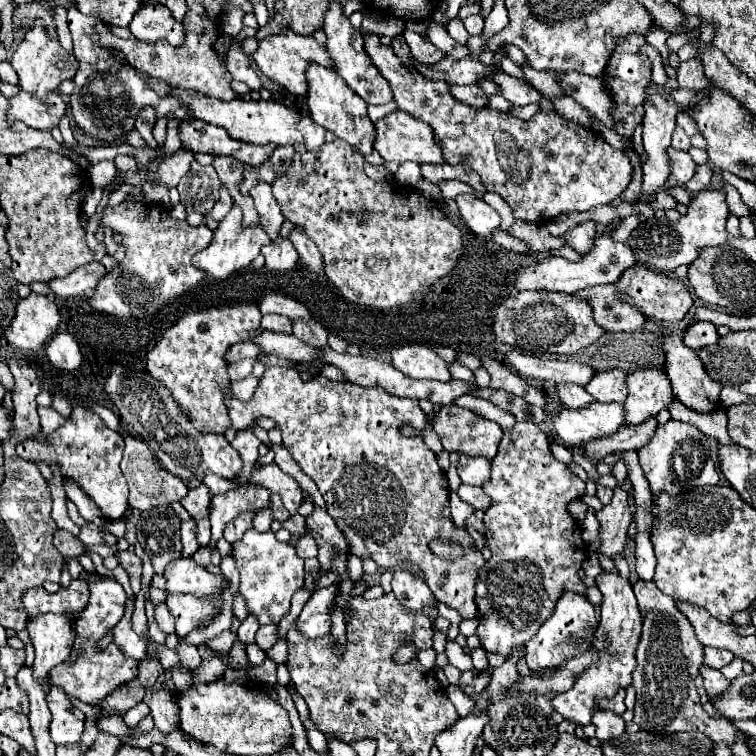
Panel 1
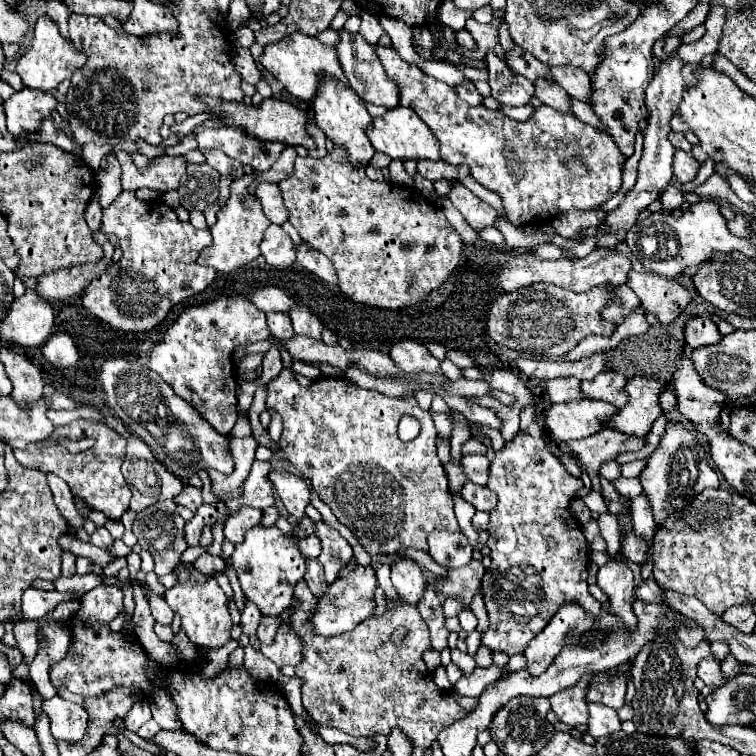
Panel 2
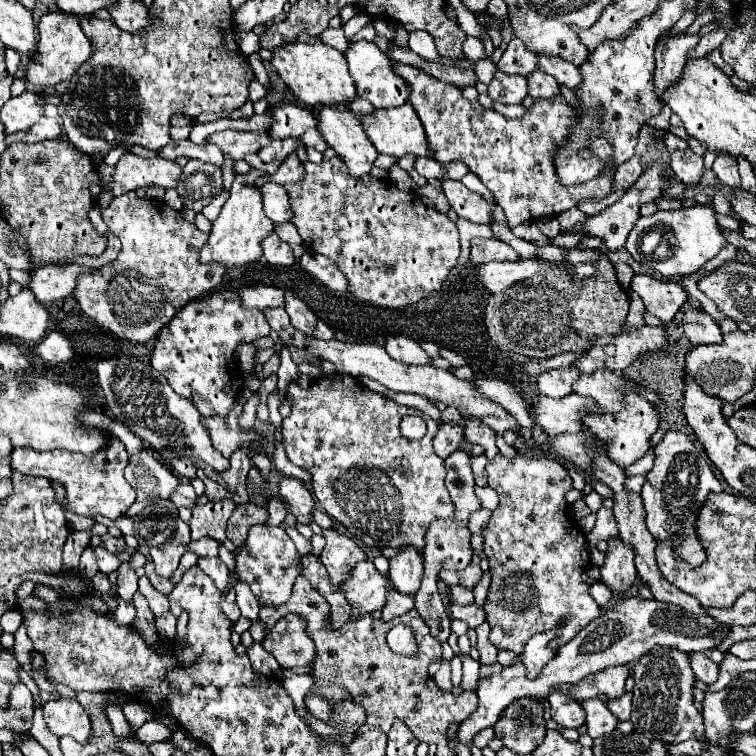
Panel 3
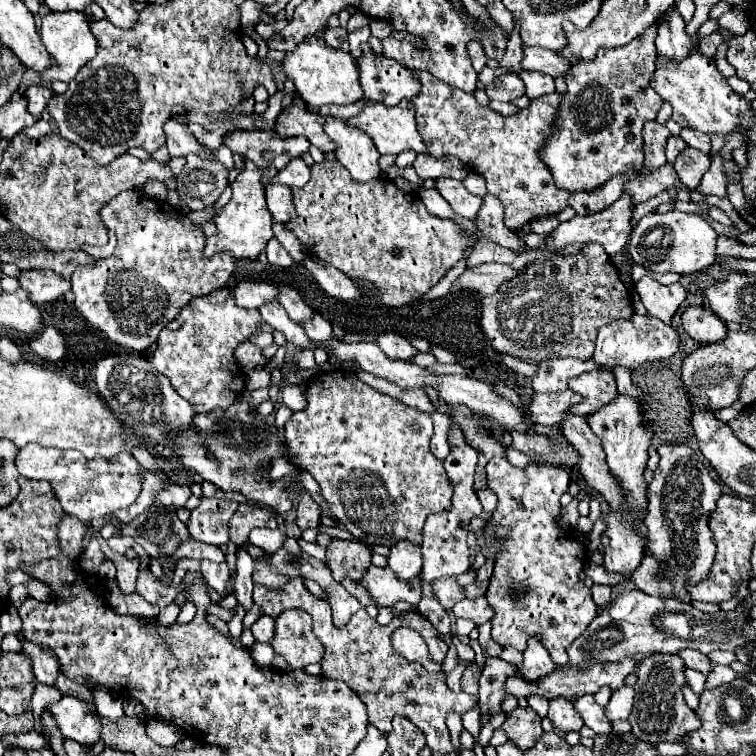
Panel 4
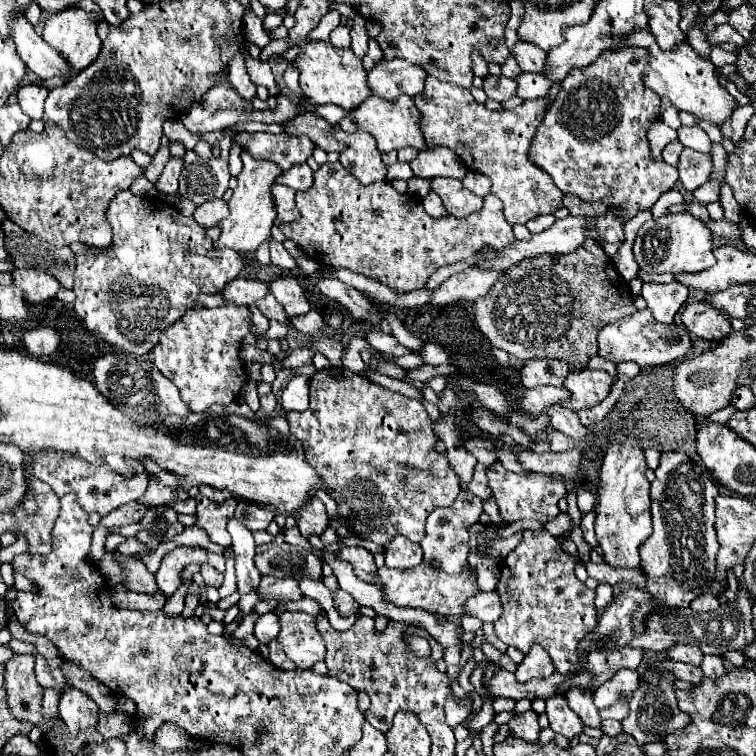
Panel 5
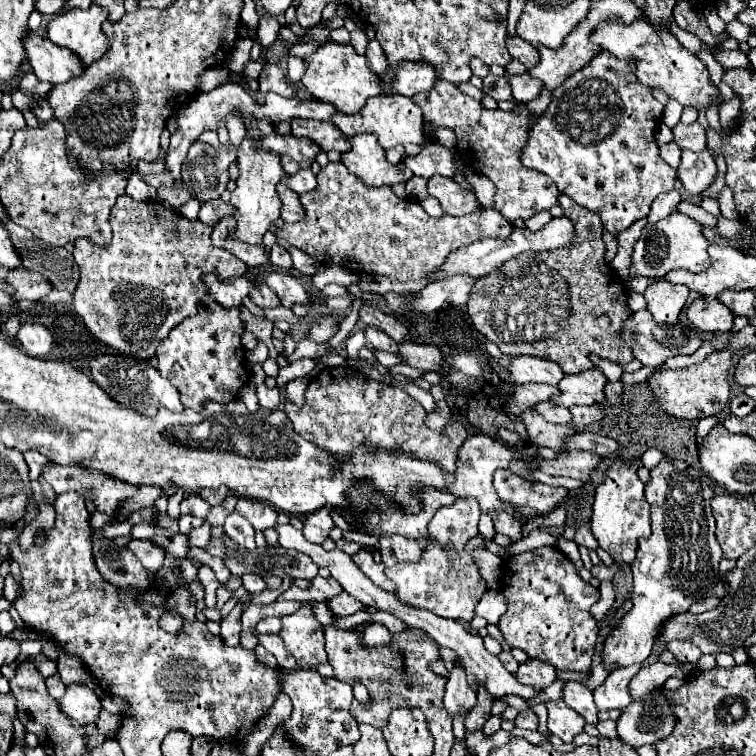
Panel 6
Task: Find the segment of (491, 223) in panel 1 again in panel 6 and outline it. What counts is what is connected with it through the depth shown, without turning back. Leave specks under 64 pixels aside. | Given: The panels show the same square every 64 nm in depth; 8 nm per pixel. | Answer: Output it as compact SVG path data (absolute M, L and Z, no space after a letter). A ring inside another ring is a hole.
M432 176L428 180L428 192L440 200L444 212L450 216L466 216L480 210L478 198L450 178Z

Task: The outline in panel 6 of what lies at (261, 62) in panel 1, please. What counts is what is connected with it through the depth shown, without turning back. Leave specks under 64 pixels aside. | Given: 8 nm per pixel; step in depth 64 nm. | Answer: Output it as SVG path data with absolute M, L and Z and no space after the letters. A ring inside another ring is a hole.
M326 42L318 46L318 50L304 58L306 74L302 76L304 88L320 102L334 104L344 114L354 114L364 106L364 102L372 96L380 94L380 86L376 86L376 74L368 70L366 56L358 56L354 48L340 46L336 42Z

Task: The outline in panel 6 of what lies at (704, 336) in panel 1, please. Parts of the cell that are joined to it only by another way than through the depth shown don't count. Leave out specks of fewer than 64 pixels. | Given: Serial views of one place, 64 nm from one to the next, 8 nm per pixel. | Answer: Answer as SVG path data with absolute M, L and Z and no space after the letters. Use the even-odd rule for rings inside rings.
M698 298L686 308L686 318L702 332L730 332L732 312L716 298Z

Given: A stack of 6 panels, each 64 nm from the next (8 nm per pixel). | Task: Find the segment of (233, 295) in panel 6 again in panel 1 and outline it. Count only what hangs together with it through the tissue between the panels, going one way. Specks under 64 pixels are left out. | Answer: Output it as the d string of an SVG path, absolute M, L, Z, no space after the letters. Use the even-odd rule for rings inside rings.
M268 294L260 300L258 304L260 312L262 314L280 314L280 316L286 316L288 320L292 322L310 322L314 320L312 314L308 312L308 308L302 304L302 302L296 302L288 296L282 296L282 294Z

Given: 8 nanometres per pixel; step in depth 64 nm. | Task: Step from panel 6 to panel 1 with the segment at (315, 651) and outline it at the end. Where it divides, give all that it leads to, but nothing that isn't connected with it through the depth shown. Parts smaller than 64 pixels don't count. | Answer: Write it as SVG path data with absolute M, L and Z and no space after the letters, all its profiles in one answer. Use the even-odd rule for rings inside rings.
M278 640L270 650L266 650L266 656L276 664L286 662L286 640Z

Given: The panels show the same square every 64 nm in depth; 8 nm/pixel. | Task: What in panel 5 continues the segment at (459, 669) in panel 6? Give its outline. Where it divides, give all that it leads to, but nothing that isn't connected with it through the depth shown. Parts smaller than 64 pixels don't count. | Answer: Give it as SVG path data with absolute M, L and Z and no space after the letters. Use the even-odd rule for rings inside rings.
M448 700L448 706L446 706L446 722L450 728L456 728L458 724L464 722L464 718L470 714L472 706L464 706L464 704L458 704L454 700Z

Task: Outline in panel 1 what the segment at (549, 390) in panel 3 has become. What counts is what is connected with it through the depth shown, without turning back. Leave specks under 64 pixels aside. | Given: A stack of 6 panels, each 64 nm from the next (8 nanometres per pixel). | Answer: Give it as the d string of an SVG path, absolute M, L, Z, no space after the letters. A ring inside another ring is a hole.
M560 384L558 386L558 396L568 408L584 408L594 404L594 396L590 396L584 386L572 386L572 384Z

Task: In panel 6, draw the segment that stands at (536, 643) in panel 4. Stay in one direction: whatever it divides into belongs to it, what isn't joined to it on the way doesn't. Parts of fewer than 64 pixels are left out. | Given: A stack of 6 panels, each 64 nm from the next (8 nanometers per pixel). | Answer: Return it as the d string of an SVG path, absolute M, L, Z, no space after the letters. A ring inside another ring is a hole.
M530 658L520 664L516 678L520 684L530 684L540 690L540 688L548 688L556 680L556 668L548 660Z

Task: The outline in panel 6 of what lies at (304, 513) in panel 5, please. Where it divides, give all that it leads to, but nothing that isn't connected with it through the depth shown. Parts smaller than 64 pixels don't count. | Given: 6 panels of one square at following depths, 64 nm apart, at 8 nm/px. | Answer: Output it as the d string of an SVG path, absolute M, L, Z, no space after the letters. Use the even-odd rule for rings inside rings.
M320 508L320 510L304 516L302 534L304 534L306 540L310 540L314 544L322 544L328 538L328 532L330 532L332 526L334 526L334 522L332 522L328 510Z

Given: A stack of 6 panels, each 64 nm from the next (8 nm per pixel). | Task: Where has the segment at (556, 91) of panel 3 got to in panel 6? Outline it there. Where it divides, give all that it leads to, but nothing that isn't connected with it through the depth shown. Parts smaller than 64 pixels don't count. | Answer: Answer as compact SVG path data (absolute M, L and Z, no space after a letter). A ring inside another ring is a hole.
M522 74L522 76L508 76L508 82L512 84L512 94L518 102L530 102L536 100L540 96L540 92L544 90L544 86L538 82L538 78L532 78L530 74Z

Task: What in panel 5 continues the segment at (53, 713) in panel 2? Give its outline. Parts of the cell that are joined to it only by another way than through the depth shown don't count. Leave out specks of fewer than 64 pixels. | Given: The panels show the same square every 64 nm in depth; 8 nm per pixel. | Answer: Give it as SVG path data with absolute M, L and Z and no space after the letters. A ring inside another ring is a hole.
M70 688L62 694L58 702L58 714L66 724L70 736L78 736L78 732L86 728L98 726L98 706L78 688Z

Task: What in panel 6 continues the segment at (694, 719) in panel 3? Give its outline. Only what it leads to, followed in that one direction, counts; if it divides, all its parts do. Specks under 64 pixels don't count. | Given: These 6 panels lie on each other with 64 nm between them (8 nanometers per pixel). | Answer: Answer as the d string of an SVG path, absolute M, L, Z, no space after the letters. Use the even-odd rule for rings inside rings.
M654 688L642 702L634 700L622 710L622 716L618 718L618 738L640 748L644 744L656 744L660 738L672 734L676 716L660 690L662 688Z

